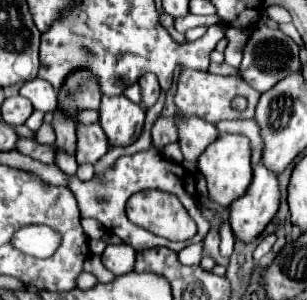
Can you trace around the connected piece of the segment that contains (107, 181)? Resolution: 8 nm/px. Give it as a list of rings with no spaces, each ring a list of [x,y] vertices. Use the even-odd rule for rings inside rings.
[[[155,150],[137,152],[137,154],[131,154],[131,156],[119,156],[117,162],[115,162],[115,166],[111,170],[107,170],[103,178],[97,178],[97,180],[99,180],[99,184],[79,182],[77,176],[71,176],[71,190],[73,190],[73,194],[75,194],[77,202],[79,202],[81,216],[83,218],[95,218],[95,220],[99,220],[105,230],[111,230],[115,236],[119,236],[123,242],[131,244],[135,250],[149,250],[149,248],[155,248],[155,246],[165,246],[165,248],[171,248],[173,252],[179,252],[181,248],[185,248],[189,244],[201,242],[207,236],[207,232],[211,230],[211,222],[203,216],[203,212],[199,208],[199,202],[197,202],[193,174],[185,166],[167,160],[163,154],[159,154]],[[145,188],[169,190],[169,192],[173,192],[181,200],[181,204],[187,208],[189,216],[197,222],[197,234],[193,236],[193,240],[171,242],[167,238],[149,234],[147,230],[143,230],[143,228],[139,228],[139,226],[135,226],[135,224],[129,222],[129,218],[125,216],[125,204],[127,204],[127,200],[129,200],[131,194],[135,194],[137,190],[145,190]]]

